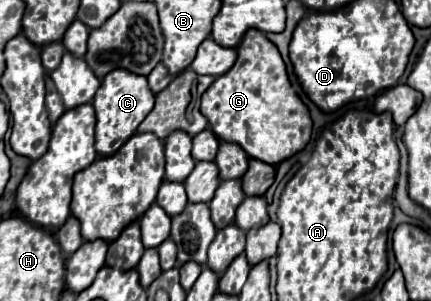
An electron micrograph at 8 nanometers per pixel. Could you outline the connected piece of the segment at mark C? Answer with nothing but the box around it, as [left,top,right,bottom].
[92,69,154,155]

